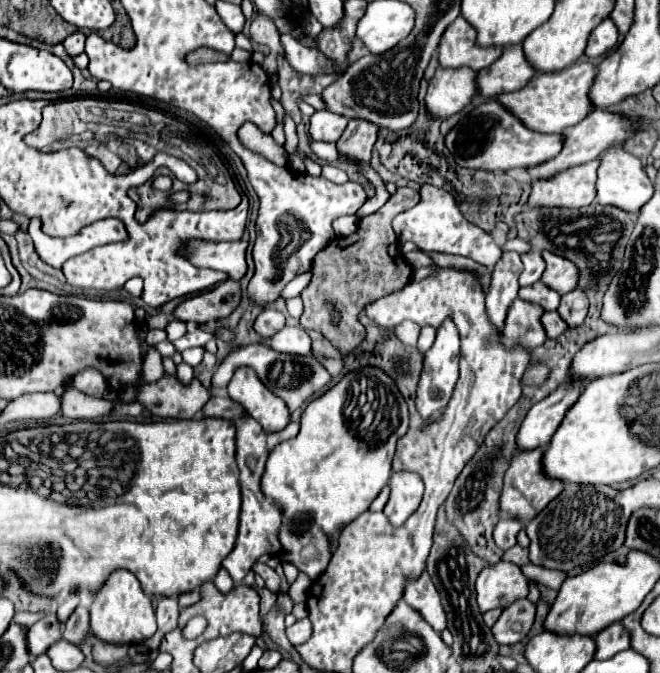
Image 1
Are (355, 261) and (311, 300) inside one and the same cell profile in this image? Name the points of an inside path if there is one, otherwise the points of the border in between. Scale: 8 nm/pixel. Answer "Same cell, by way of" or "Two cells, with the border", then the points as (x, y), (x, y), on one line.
Same cell, by way of (335, 282)

